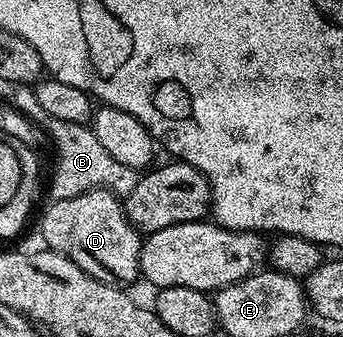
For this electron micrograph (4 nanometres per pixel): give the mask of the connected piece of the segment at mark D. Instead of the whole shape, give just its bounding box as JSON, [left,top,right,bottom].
[43,189,143,287]

